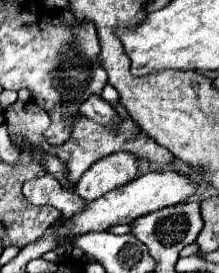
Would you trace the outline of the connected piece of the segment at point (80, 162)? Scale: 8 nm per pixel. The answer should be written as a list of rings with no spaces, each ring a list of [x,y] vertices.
[[[79,114],[75,120],[73,120],[73,132],[71,132],[71,138],[59,146],[49,146],[43,148],[47,150],[49,154],[55,154],[59,156],[61,160],[65,160],[69,164],[69,176],[61,182],[65,188],[71,188],[75,182],[79,182],[79,178],[89,170],[89,166],[103,158],[103,156],[109,156],[113,152],[119,152],[119,150],[127,150],[127,152],[133,152],[135,156],[139,158],[147,158],[147,160],[155,160],[159,162],[161,166],[167,166],[171,160],[173,160],[173,154],[169,154],[165,148],[161,148],[151,136],[145,136],[145,132],[141,132],[141,128],[137,126],[137,122],[129,116],[121,116],[119,118],[119,124],[111,124],[111,126],[103,126],[95,120],[91,120],[89,116],[85,114]]]

